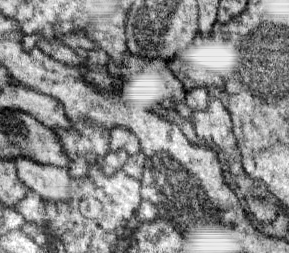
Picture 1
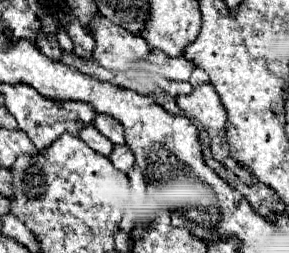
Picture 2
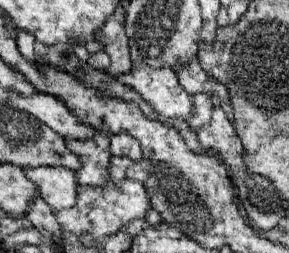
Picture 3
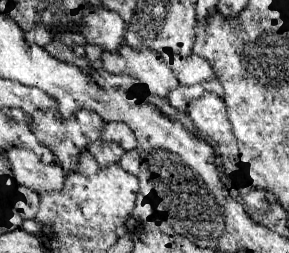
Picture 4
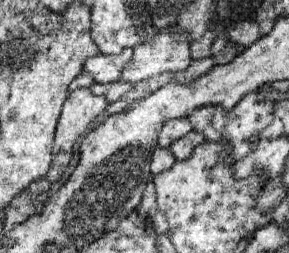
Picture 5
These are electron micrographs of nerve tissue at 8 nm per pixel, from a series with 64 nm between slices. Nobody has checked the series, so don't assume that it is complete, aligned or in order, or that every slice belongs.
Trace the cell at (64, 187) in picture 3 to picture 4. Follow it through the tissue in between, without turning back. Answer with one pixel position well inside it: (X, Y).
(29, 173)

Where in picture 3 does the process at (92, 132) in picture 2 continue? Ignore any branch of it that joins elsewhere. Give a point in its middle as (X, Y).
(118, 173)

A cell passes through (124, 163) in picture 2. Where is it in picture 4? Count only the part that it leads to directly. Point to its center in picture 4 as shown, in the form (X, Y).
(131, 163)

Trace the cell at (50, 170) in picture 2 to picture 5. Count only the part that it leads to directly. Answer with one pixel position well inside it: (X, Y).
(212, 215)

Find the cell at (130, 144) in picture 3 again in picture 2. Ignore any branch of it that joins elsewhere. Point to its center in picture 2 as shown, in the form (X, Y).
(112, 129)

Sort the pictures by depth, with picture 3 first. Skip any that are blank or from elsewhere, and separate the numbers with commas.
3, 1, 4, 5, 2

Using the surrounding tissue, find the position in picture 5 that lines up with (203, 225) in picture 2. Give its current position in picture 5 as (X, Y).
(85, 225)

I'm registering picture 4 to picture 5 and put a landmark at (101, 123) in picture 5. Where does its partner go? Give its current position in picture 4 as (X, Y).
(187, 123)

